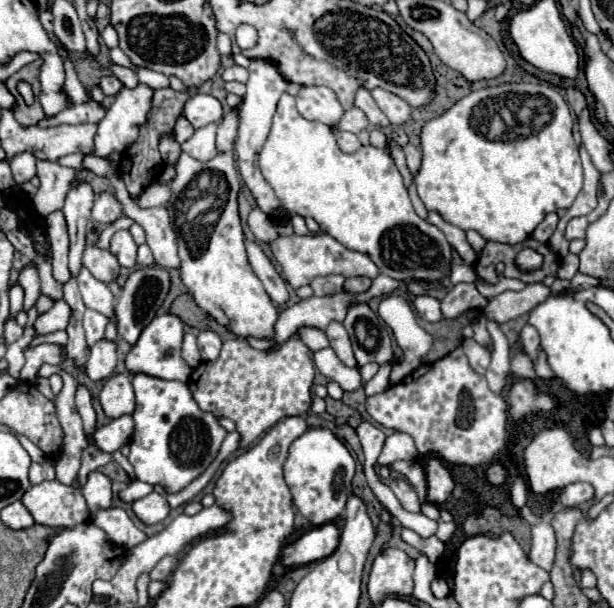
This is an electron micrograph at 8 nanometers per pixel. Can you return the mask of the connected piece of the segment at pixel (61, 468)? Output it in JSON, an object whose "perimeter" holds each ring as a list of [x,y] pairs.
{"perimeter":[[[43,364],[41,372],[55,372],[63,376],[63,390],[59,392],[59,398],[57,398],[57,418],[65,432],[65,438],[63,438],[63,444],[57,456],[55,472],[61,484],[71,484],[77,476],[81,454],[87,448],[87,438],[83,436],[83,426],[79,420],[79,414],[75,412],[77,380],[69,372],[61,370],[59,366],[51,366],[51,364]]]}

